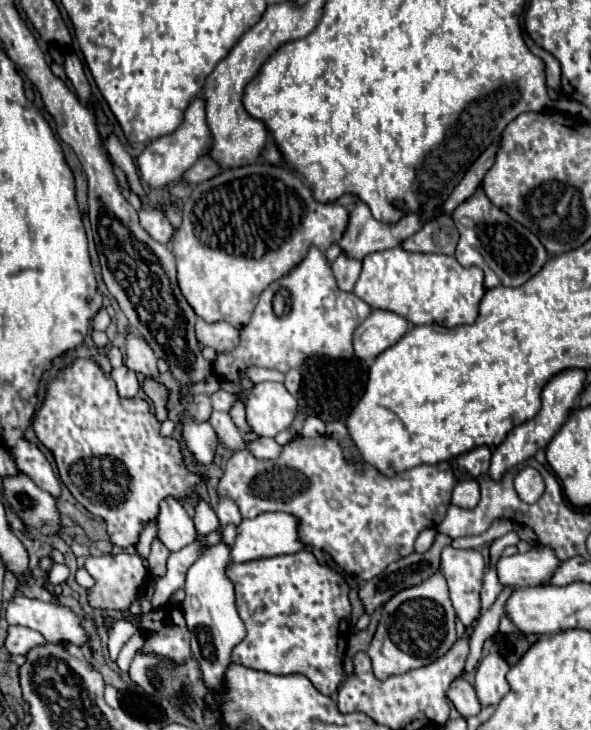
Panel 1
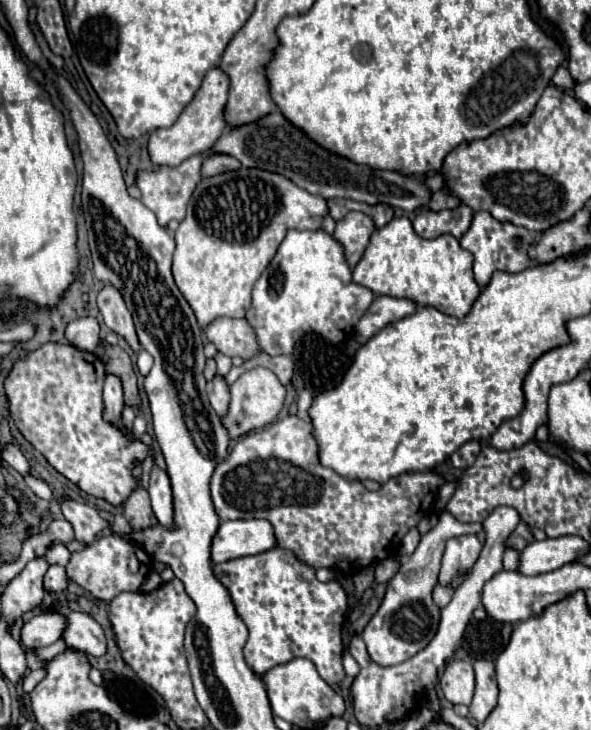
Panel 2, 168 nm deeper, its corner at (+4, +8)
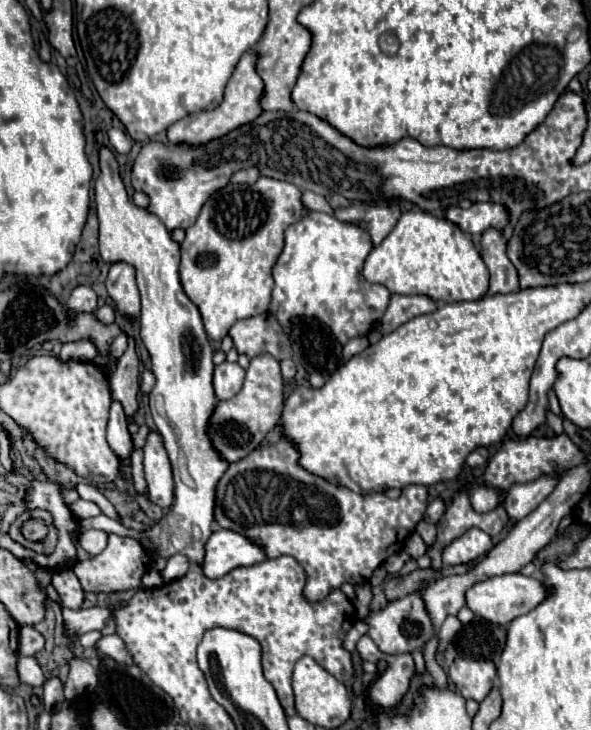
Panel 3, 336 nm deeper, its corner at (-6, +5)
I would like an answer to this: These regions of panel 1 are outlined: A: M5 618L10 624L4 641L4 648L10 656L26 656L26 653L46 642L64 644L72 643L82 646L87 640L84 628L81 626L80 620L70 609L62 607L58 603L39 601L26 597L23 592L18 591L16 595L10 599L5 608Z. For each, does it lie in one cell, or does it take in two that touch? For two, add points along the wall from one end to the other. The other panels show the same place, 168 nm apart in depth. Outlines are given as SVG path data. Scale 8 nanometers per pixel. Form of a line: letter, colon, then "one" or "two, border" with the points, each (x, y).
A: two, border (10, 625), (14, 624), (32, 628), (47, 641)

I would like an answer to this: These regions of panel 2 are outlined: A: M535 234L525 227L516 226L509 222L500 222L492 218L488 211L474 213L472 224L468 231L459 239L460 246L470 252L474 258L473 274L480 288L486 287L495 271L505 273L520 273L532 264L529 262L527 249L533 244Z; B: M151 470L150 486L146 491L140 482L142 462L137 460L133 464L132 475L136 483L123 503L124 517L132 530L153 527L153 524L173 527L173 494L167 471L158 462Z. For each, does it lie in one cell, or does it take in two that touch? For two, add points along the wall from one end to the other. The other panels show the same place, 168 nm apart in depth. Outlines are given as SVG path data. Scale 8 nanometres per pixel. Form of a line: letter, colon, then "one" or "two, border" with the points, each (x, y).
A: one
B: two, border (147, 491), (150, 499), (150, 508), (159, 523)

